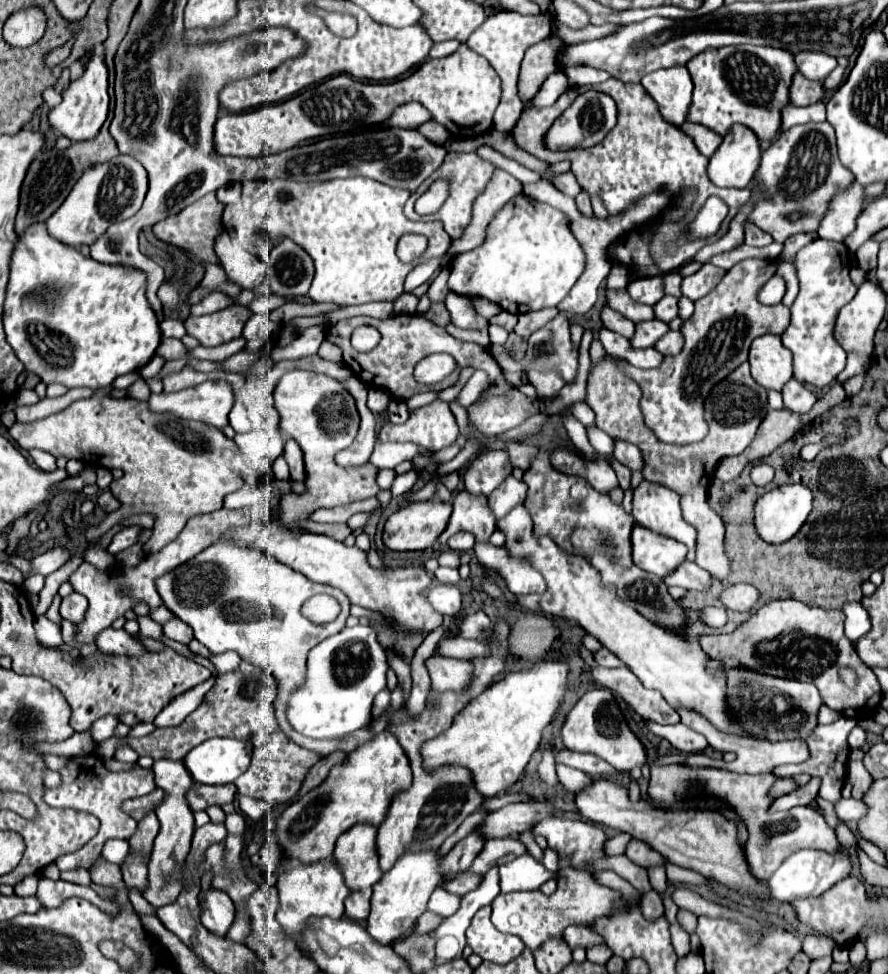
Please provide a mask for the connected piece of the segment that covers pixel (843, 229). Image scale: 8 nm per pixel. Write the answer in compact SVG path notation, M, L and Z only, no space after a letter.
M855 182L849 190L833 198L827 210L827 216L819 226L819 232L817 232L819 238L843 242L855 230L855 220L861 208L863 208L863 186Z

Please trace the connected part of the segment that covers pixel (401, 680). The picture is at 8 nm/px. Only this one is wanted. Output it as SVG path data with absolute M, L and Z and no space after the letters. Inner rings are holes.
M387 650L387 656L389 656L389 666L391 666L391 668L395 670L395 674L397 674L398 684L404 689L403 705L406 705L412 686L410 664L407 660L403 660L399 654L391 652L391 650Z

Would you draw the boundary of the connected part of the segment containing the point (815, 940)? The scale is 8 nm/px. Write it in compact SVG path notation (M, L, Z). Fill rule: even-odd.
M811 934L807 940L803 940L803 952L809 954L811 958L829 956L833 948L835 948L835 942L831 938L825 938L825 936Z

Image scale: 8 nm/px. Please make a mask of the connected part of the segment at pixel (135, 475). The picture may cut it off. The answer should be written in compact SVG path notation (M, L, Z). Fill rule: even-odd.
M95 390L91 398L83 398L73 402L69 408L51 414L43 420L35 420L31 424L15 422L9 428L11 438L25 450L39 448L53 456L67 456L75 458L87 464L105 466L105 468L121 468L124 474L119 480L114 480L110 485L113 496L121 502L121 508L104 518L97 526L87 529L71 528L77 533L84 533L89 543L100 538L111 529L111 526L127 520L135 514L151 514L155 516L153 536L143 546L145 554L161 550L165 544L169 544L187 524L189 518L199 514L209 514L219 508L223 508L223 498L235 490L239 490L245 482L241 478L245 470L245 458L237 444L227 438L219 428L195 422L195 420L179 420L171 414L153 414L147 408L147 402L139 402L135 398L111 398L109 390Z

